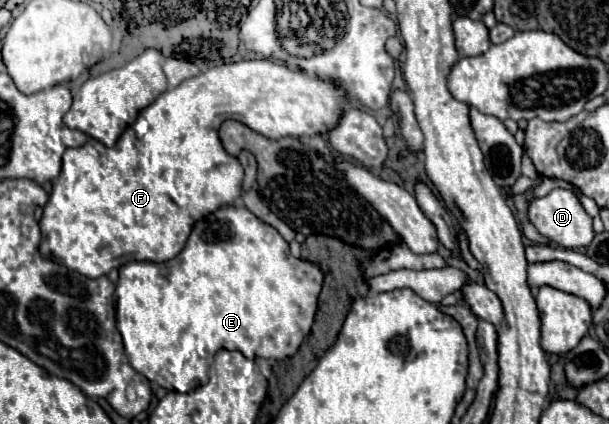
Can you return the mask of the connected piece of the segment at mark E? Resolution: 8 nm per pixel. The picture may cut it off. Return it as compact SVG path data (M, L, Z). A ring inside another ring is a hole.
M224 205L220 209L216 209L214 213L202 217L200 221L194 223L194 229L188 237L186 247L182 249L182 253L170 261L164 263L150 263L150 261L132 261L120 267L120 279L116 285L116 323L118 323L118 331L124 339L124 349L128 355L130 365L142 373L146 379L150 379L152 383L162 385L168 391L180 391L180 393L188 393L200 385L206 385L208 381L208 369L214 361L214 355L218 349L230 349L230 351L242 351L246 359L254 361L254 357L264 357L264 359L286 359L292 357L298 347L302 345L302 341L306 339L306 335L312 329L314 323L314 313L318 309L318 295L322 289L322 281L324 281L324 273L320 269L318 263L312 261L304 261L298 259L290 253L288 243L284 241L284 237L268 223L260 221L252 211L248 211L244 205Z

